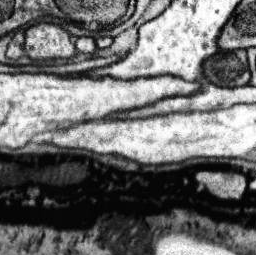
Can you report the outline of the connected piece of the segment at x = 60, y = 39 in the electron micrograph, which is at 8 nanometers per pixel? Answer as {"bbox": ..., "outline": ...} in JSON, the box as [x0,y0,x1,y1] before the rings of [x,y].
{"bbox":[24,22,76,60],"outline":[[[46,22],[34,24],[26,30],[24,50],[26,56],[32,60],[72,58],[76,54],[70,34],[58,24],[46,24]]]}

